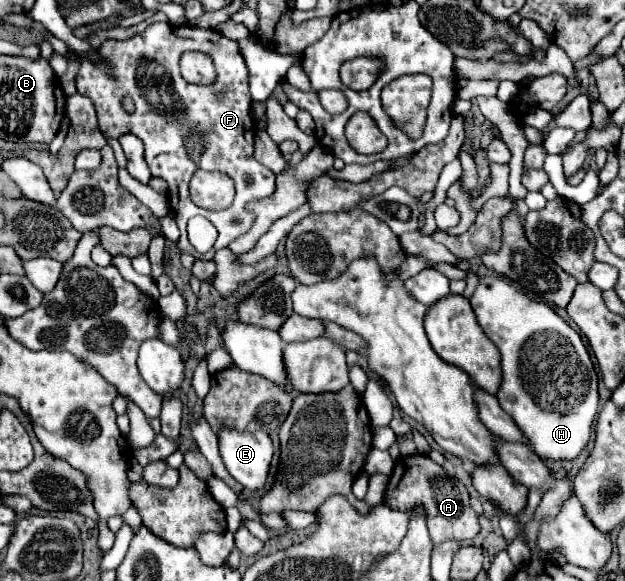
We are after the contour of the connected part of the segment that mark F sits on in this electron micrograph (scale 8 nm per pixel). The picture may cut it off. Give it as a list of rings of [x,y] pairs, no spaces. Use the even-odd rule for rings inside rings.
[[[165,22],[151,24],[147,34],[133,40],[103,42],[99,52],[111,62],[109,72],[93,66],[87,58],[81,58],[81,70],[77,74],[77,92],[93,100],[97,110],[99,130],[105,138],[119,138],[133,132],[145,144],[145,160],[153,176],[165,178],[169,184],[169,200],[175,222],[181,230],[177,248],[181,254],[191,254],[195,260],[213,260],[215,252],[229,246],[235,238],[243,236],[251,224],[253,214],[247,212],[247,204],[267,198],[275,192],[275,174],[253,158],[253,122],[251,122],[251,94],[247,84],[247,66],[241,56],[239,44],[225,38],[217,30],[193,28],[193,26],[169,26]],[[185,50],[203,50],[209,54],[217,68],[217,82],[213,86],[197,86],[183,80],[179,72],[179,56]],[[129,96],[135,104],[135,112],[123,110],[121,100]],[[199,134],[205,142],[205,152],[199,162],[193,162],[185,150],[185,138]],[[197,170],[221,170],[235,180],[235,202],[223,212],[211,212],[197,208],[189,200],[189,180]],[[193,216],[205,216],[219,232],[217,244],[211,252],[199,254],[187,240],[187,220]]]

